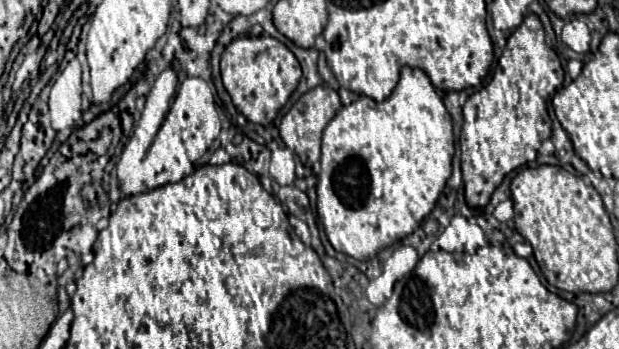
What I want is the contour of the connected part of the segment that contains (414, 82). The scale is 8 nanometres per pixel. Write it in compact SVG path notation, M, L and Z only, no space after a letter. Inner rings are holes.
M402 67L400 81L382 103L360 97L342 107L322 135L322 171L318 175L318 219L332 247L358 261L368 261L382 249L414 233L434 209L450 173L454 155L452 119L434 85L422 69Z

